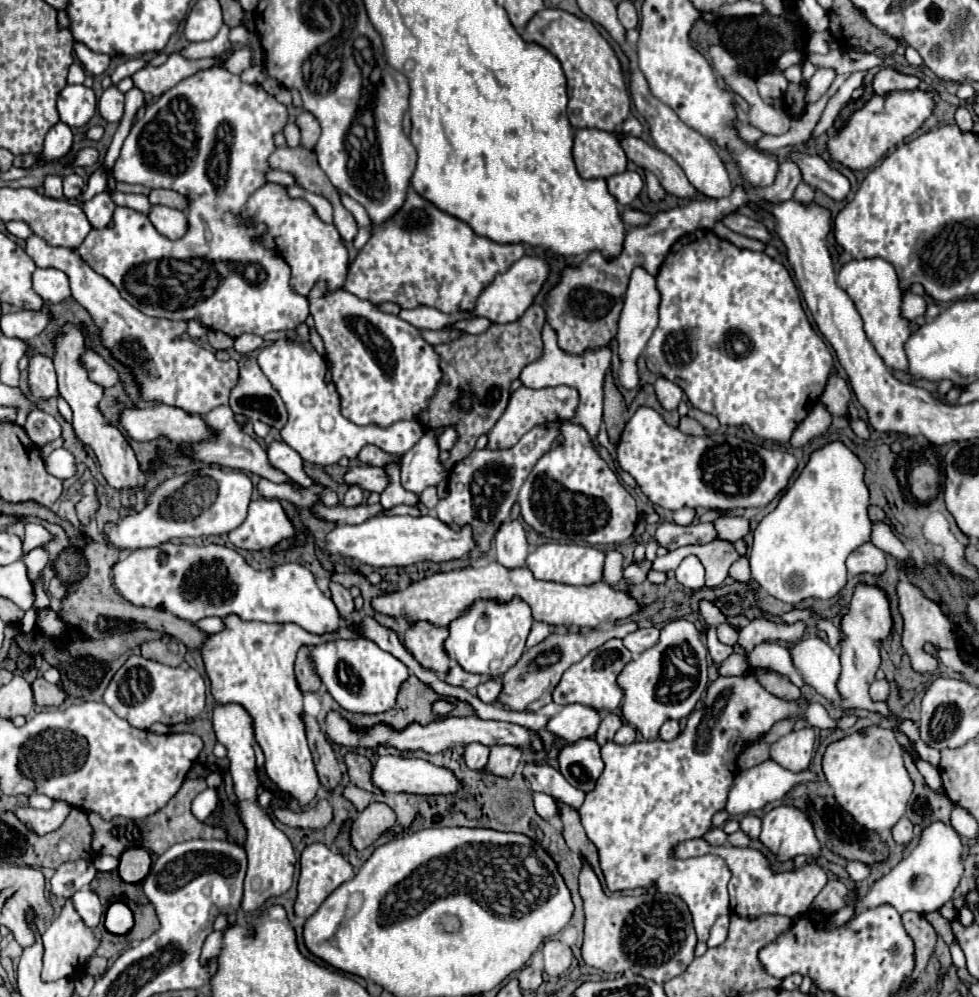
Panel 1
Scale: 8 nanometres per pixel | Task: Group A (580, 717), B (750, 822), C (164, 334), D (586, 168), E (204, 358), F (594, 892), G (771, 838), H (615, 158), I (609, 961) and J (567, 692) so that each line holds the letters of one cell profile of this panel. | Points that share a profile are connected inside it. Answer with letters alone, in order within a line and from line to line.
A
B
C E
D H
F I
G
J

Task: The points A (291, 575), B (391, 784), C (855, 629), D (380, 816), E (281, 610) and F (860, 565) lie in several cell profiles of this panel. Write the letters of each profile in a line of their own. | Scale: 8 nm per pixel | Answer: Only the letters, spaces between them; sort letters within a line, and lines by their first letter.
A E
B
C
D
F

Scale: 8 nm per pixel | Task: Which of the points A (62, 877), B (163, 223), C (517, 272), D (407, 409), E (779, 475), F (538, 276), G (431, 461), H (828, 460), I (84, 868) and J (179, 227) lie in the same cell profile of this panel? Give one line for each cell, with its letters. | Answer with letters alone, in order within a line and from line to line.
A I
B J
C F
D
E
G
H

